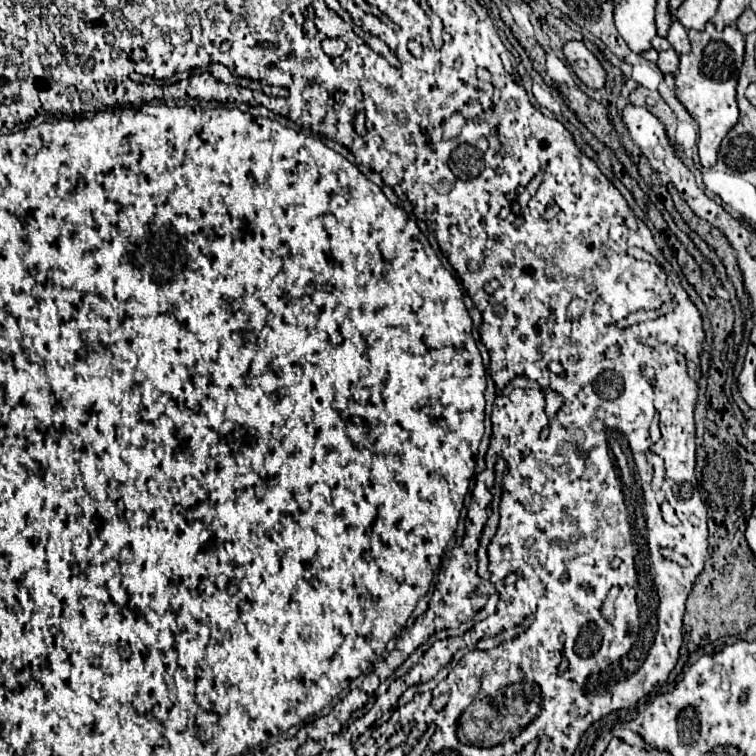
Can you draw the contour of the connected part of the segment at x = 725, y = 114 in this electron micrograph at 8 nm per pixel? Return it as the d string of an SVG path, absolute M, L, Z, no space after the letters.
M708 22L704 32L690 30L688 36L692 50L690 54L680 56L680 66L674 72L676 98L688 108L688 112L700 126L700 162L704 168L710 168L716 164L720 142L738 122L736 82L744 60L744 34L738 28L726 28L724 32L718 32L714 24Z

